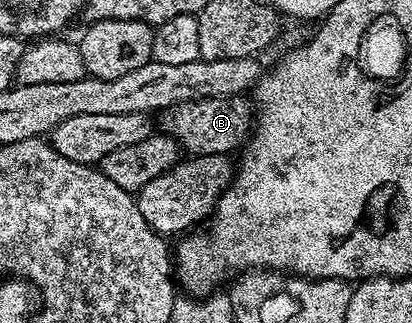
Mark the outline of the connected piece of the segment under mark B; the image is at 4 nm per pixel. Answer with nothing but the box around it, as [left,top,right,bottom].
[164,96,255,156]

